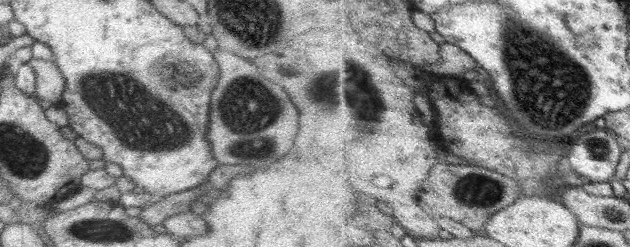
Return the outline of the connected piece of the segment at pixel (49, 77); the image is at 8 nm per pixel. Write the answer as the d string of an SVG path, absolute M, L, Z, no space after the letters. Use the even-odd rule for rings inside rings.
M32 57L27 63L36 76L35 97L45 105L60 104L62 93L66 89L66 80L55 62Z

